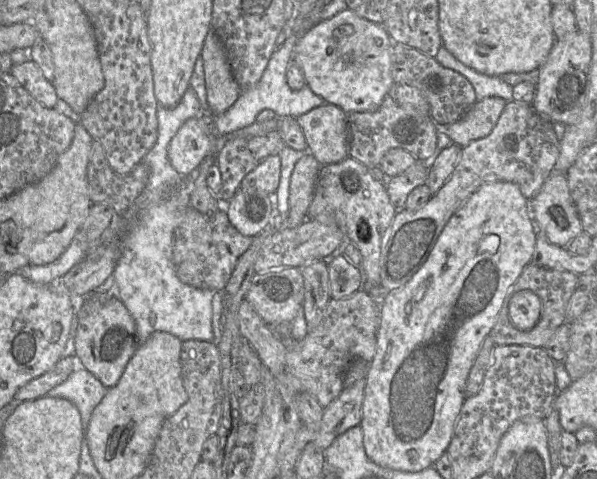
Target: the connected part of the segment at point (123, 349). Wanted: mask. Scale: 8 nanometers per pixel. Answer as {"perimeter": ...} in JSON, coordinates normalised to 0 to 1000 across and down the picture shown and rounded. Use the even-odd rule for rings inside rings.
{"perimeter":[[[159,603],[139,620],[127,662],[122,739],[129,745],[131,762],[157,781],[176,808],[193,806],[233,722],[228,676],[219,653],[186,608]]]}

